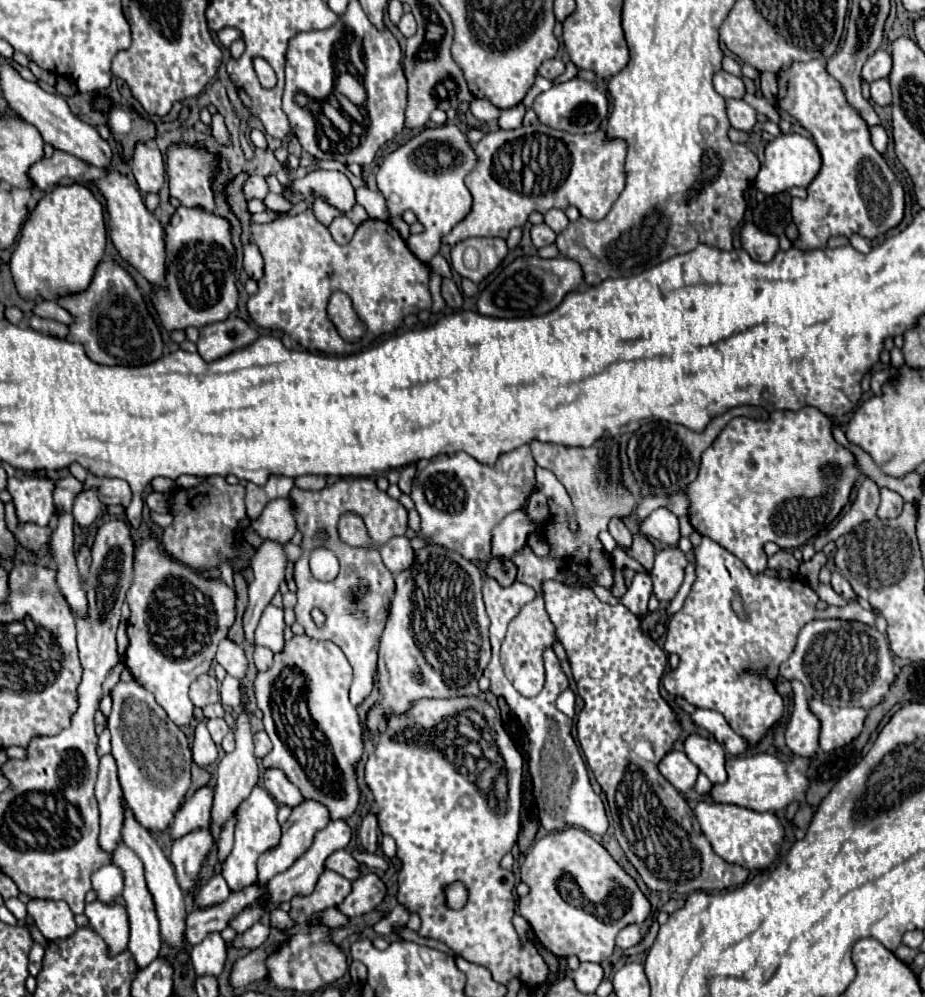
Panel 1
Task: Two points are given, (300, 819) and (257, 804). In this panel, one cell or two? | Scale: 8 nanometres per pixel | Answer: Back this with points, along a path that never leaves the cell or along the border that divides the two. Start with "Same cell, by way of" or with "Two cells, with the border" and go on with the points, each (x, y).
Two cells, with the border (257, 883), (258, 859), (263, 852), (266, 852), (269, 848), (274, 848), (274, 845), (281, 841), (282, 825)

